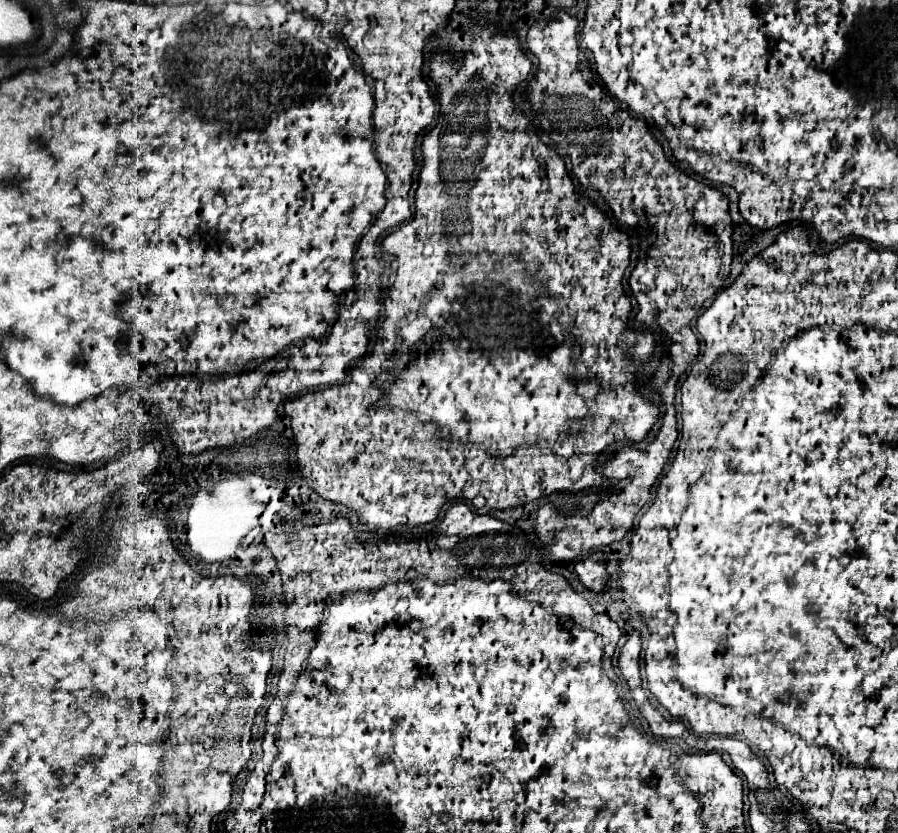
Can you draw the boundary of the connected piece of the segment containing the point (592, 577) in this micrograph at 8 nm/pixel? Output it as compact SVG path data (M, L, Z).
M592 552L588 558L578 560L574 564L574 572L586 588L594 592L602 592L606 588L606 556L602 552Z

